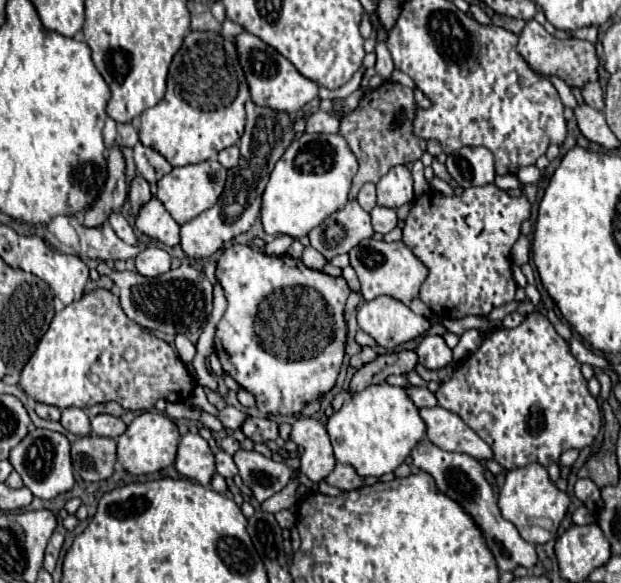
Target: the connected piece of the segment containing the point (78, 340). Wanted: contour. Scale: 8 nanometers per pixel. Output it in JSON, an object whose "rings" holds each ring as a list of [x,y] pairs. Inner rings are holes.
{"rings":[[[94,289],[54,315],[46,335],[40,339],[34,355],[20,373],[20,387],[34,401],[58,409],[116,401],[124,409],[146,411],[152,409],[158,399],[176,403],[188,401],[196,381],[186,371],[174,347],[164,339],[150,335],[124,315],[118,295],[106,289]],[[128,347],[136,351],[132,361],[124,359]]]}

